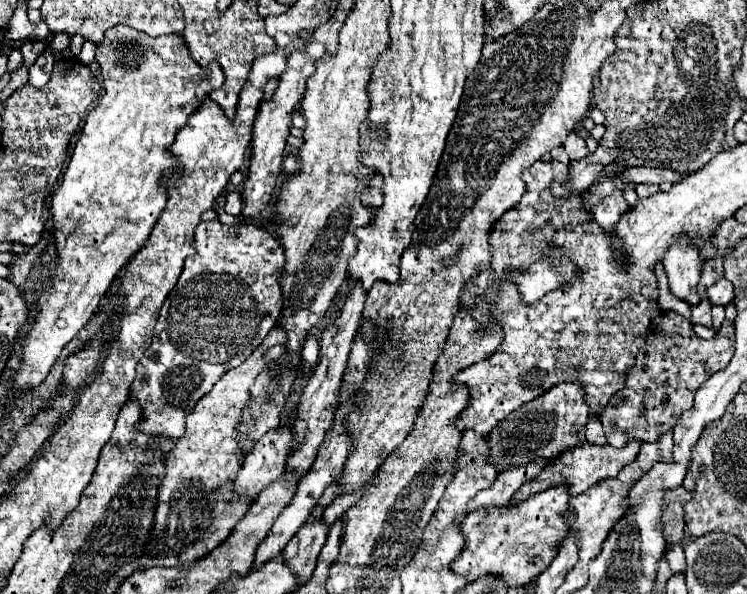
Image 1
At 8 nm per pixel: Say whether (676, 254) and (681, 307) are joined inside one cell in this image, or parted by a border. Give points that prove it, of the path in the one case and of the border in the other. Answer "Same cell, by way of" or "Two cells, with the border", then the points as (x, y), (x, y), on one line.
Two cells, with the border (662, 261), (663, 266), (665, 266), (665, 270), (667, 272), (667, 278), (669, 279), (669, 290), (671, 291), (671, 294), (691, 305)

